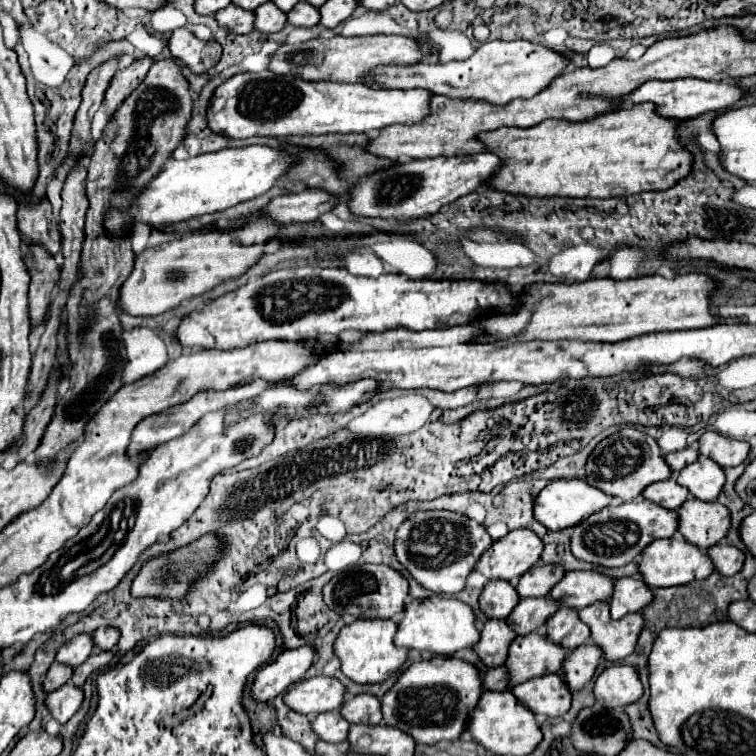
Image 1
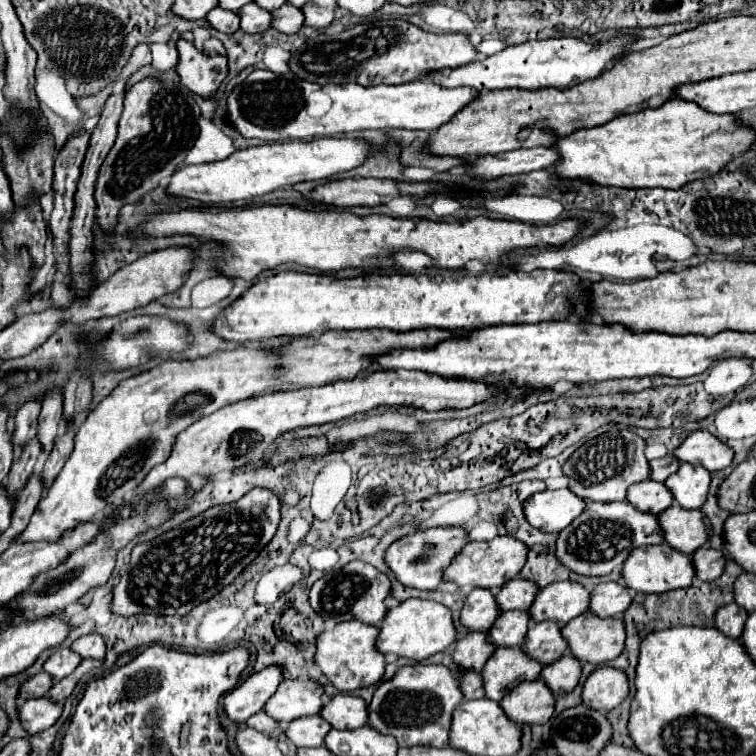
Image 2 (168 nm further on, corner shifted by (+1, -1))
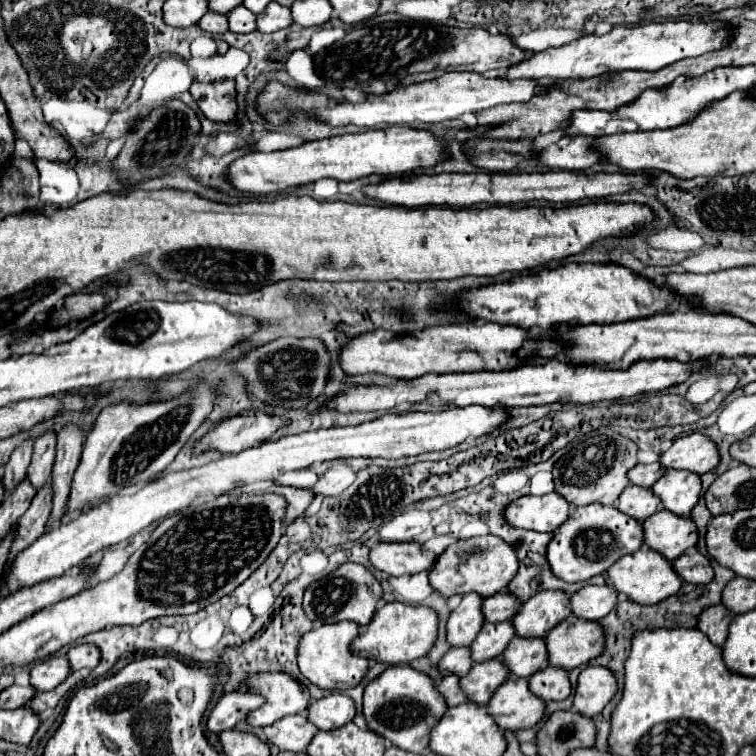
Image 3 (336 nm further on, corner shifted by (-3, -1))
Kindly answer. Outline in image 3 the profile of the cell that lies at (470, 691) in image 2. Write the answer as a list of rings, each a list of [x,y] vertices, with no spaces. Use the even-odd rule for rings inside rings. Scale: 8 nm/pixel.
[[[449,675],[439,683],[439,691],[445,695],[447,705],[459,705],[459,703],[467,703],[469,697],[465,695],[465,691],[459,687],[459,677],[457,675]]]

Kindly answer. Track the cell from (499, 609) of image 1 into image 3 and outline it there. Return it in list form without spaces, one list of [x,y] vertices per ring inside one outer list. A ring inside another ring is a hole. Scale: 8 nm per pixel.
[[[467,593],[459,607],[451,611],[451,617],[447,621],[447,641],[453,647],[461,645],[471,645],[475,637],[479,635],[481,627],[485,625],[485,615],[483,615],[483,597],[475,593]]]

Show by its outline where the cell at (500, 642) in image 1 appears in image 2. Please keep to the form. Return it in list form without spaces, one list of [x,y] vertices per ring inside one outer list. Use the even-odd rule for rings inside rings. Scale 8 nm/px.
[[[473,631],[455,643],[453,661],[467,671],[481,671],[493,651],[495,647],[487,641],[487,635]]]

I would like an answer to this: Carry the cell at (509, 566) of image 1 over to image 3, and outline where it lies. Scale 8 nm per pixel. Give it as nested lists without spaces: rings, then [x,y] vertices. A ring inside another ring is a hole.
[[[495,535],[471,537],[455,541],[439,555],[433,571],[429,573],[429,583],[445,597],[469,591],[477,591],[481,597],[491,597],[509,585],[509,581],[517,575],[517,569],[519,559],[513,547],[505,543],[501,537]]]

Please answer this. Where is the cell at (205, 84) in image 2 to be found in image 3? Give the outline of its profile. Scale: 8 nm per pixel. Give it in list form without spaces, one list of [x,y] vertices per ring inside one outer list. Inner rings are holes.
[[[235,79],[213,81],[213,83],[199,83],[191,85],[191,95],[197,101],[199,109],[211,121],[233,121],[237,103],[235,103]]]

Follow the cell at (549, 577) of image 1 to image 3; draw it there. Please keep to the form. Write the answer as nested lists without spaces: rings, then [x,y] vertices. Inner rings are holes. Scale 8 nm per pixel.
[[[501,591],[483,601],[485,621],[491,621],[491,623],[513,619],[519,609],[521,609],[521,601],[509,591]]]

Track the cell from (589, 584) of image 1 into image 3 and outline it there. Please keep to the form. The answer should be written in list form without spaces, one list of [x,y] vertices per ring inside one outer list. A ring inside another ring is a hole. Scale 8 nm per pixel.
[[[539,591],[521,605],[513,625],[519,637],[545,637],[569,613],[569,595],[565,591]]]

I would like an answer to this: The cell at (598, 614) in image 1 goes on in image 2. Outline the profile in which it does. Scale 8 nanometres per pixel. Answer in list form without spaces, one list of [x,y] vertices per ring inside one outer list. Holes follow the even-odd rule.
[[[585,611],[563,627],[563,639],[573,657],[581,663],[601,665],[621,655],[625,645],[625,625],[621,619],[597,619],[597,615]]]

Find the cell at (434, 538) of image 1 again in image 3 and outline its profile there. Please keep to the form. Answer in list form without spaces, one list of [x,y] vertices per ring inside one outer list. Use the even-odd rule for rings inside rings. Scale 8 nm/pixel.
[[[379,543],[371,549],[369,559],[375,569],[389,577],[431,571],[437,563],[437,555],[433,551],[425,551],[421,543]]]

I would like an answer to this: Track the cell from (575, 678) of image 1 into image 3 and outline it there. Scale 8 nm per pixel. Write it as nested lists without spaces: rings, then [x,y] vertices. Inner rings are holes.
[[[545,667],[529,677],[529,689],[543,701],[563,701],[571,695],[569,675],[563,667]]]

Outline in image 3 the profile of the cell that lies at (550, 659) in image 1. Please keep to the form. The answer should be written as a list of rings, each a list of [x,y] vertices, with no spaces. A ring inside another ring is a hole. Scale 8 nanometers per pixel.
[[[501,657],[477,663],[469,675],[461,679],[463,691],[469,695],[471,701],[475,703],[489,703],[493,693],[501,683],[509,679],[509,669],[501,661]]]

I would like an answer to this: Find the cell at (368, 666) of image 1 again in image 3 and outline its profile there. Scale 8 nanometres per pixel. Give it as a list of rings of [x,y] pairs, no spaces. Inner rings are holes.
[[[349,621],[321,625],[317,629],[307,631],[299,643],[299,669],[301,669],[301,673],[321,689],[345,691],[345,689],[357,687],[369,671],[369,659],[359,657],[351,651],[351,643],[355,637],[359,637],[359,625],[349,623]]]

